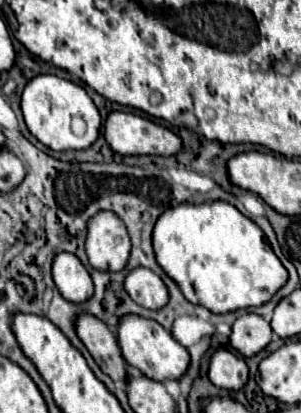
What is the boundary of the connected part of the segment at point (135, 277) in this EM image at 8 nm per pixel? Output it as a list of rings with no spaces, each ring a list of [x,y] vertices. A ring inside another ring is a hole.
[[[145,267],[133,269],[125,279],[125,291],[129,297],[145,309],[161,309],[169,303],[169,289],[161,277]]]

